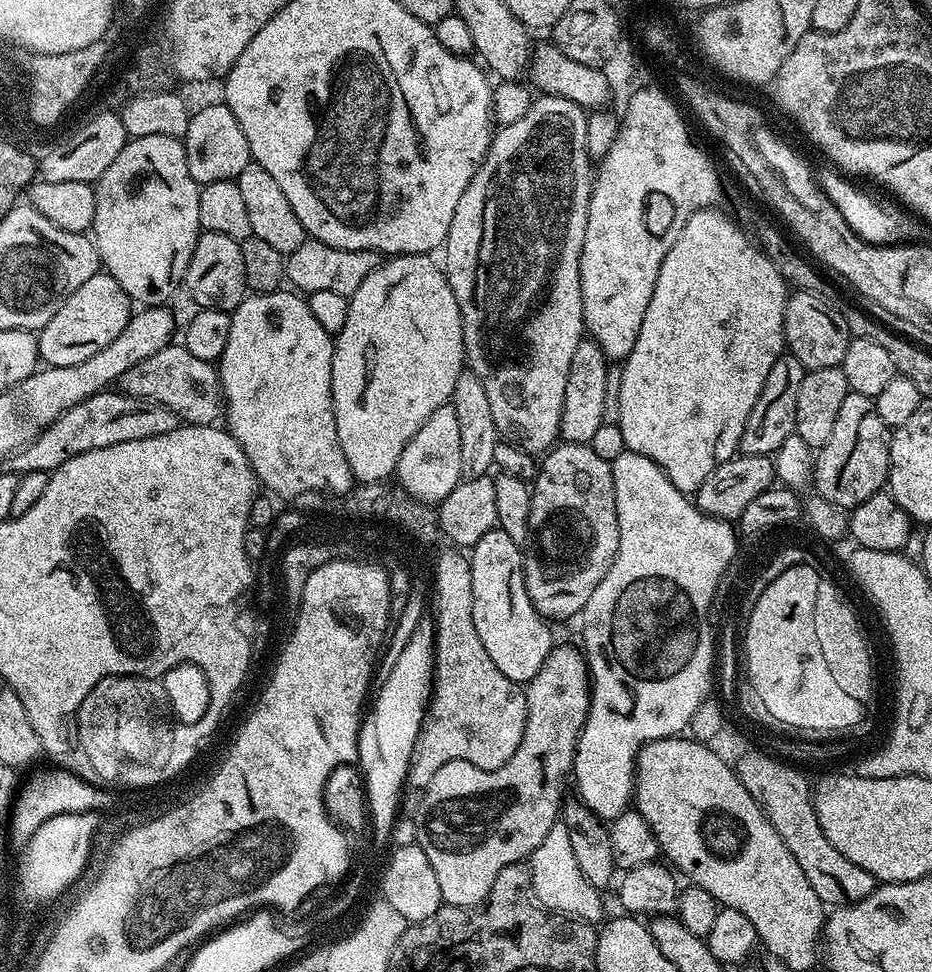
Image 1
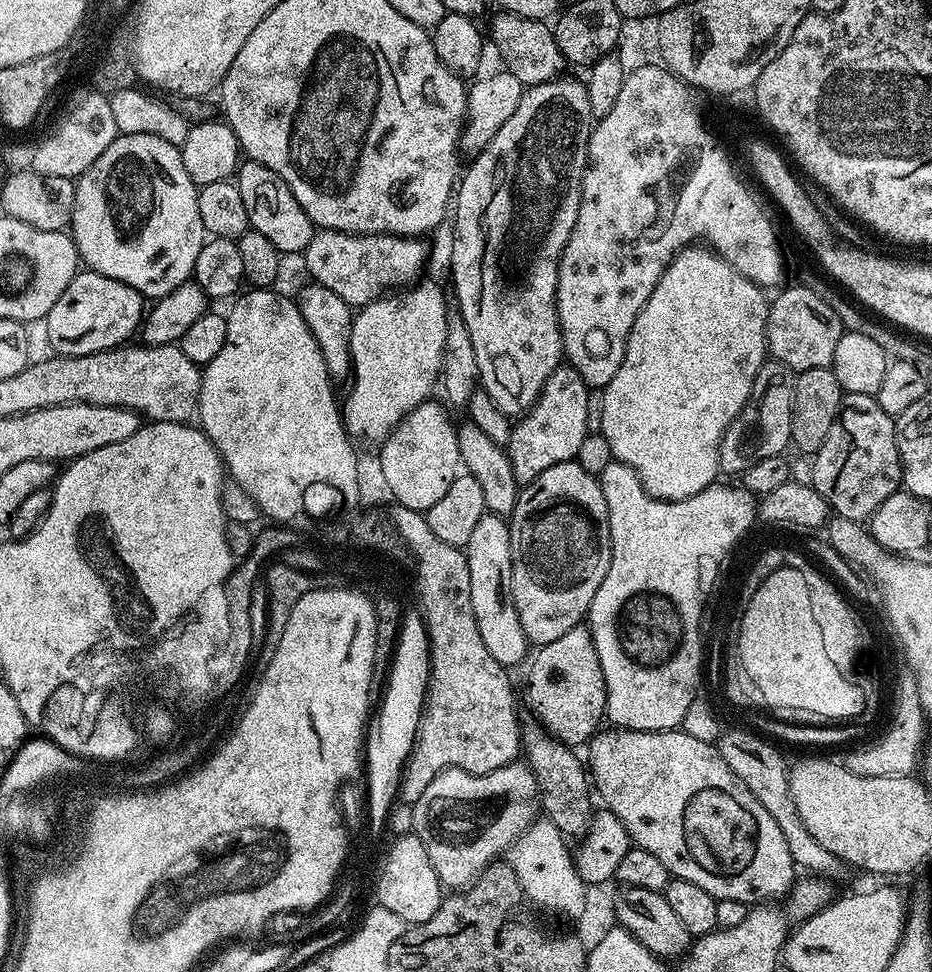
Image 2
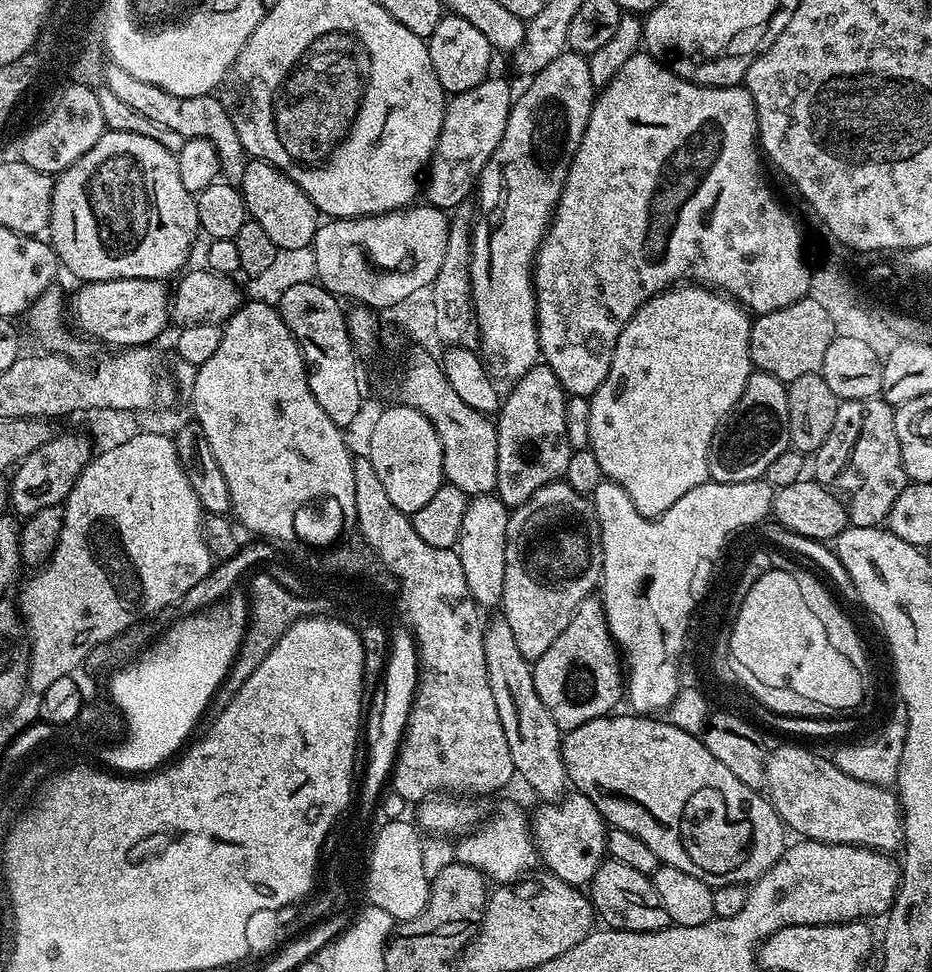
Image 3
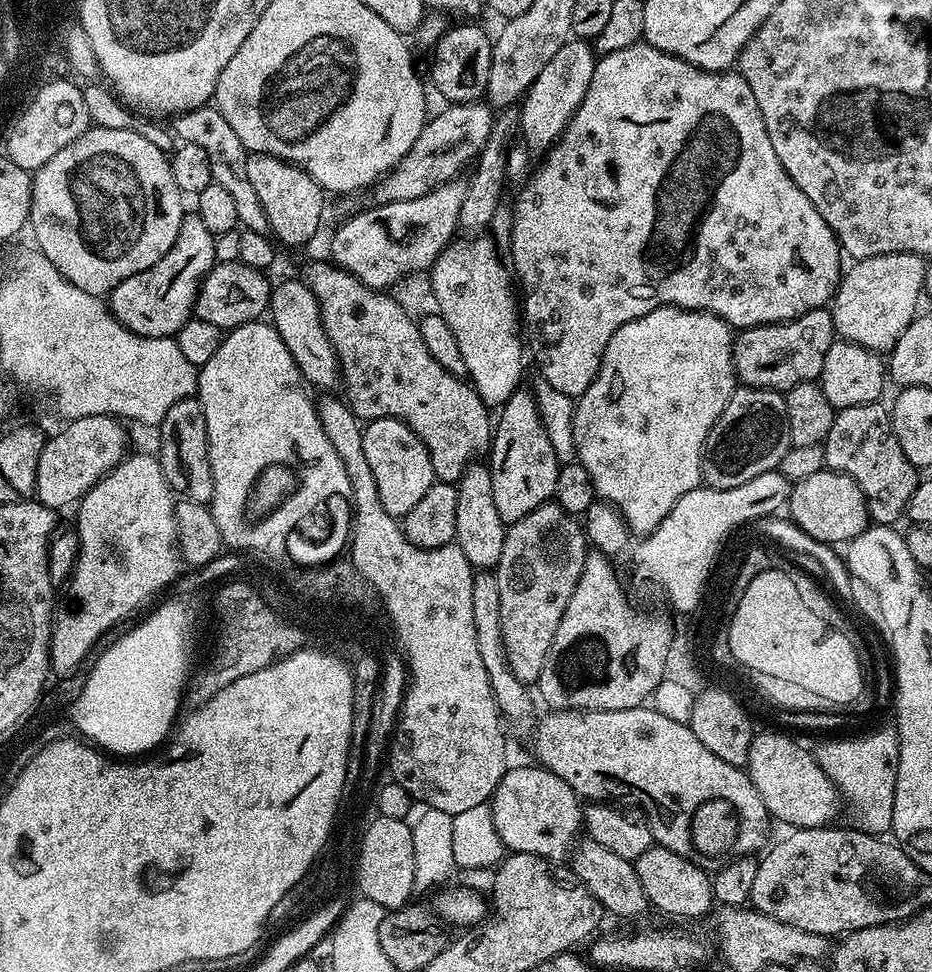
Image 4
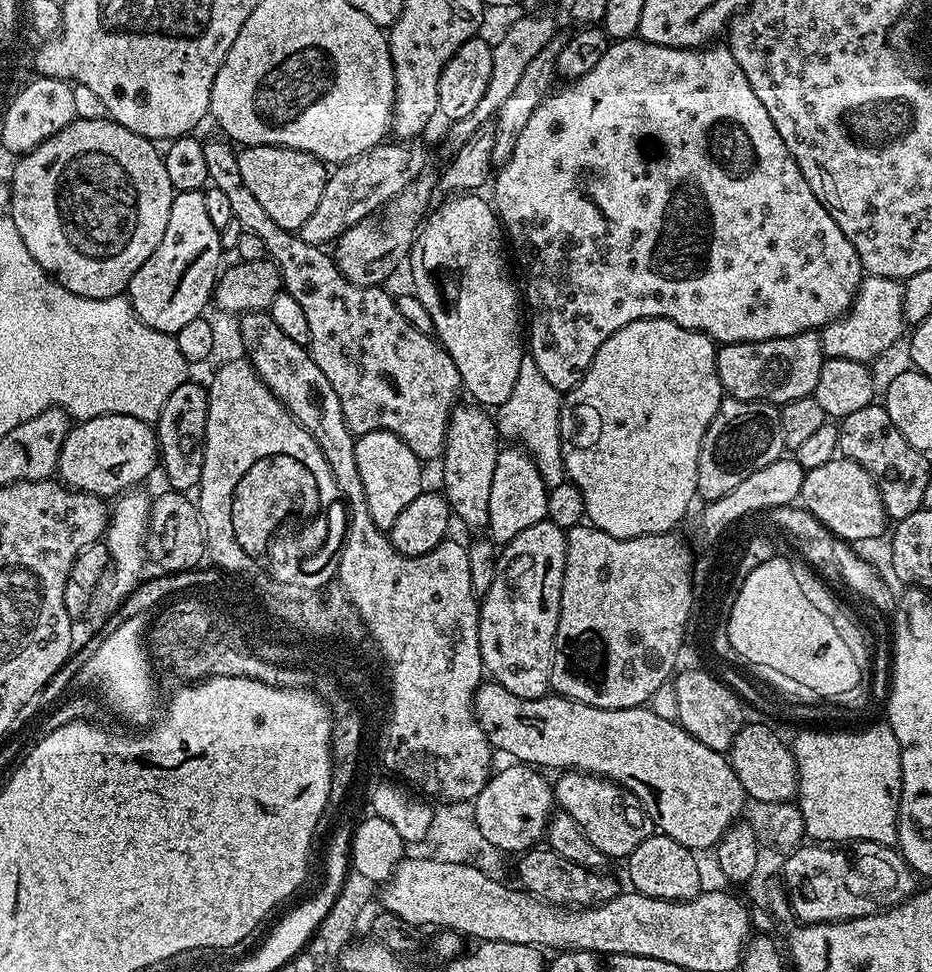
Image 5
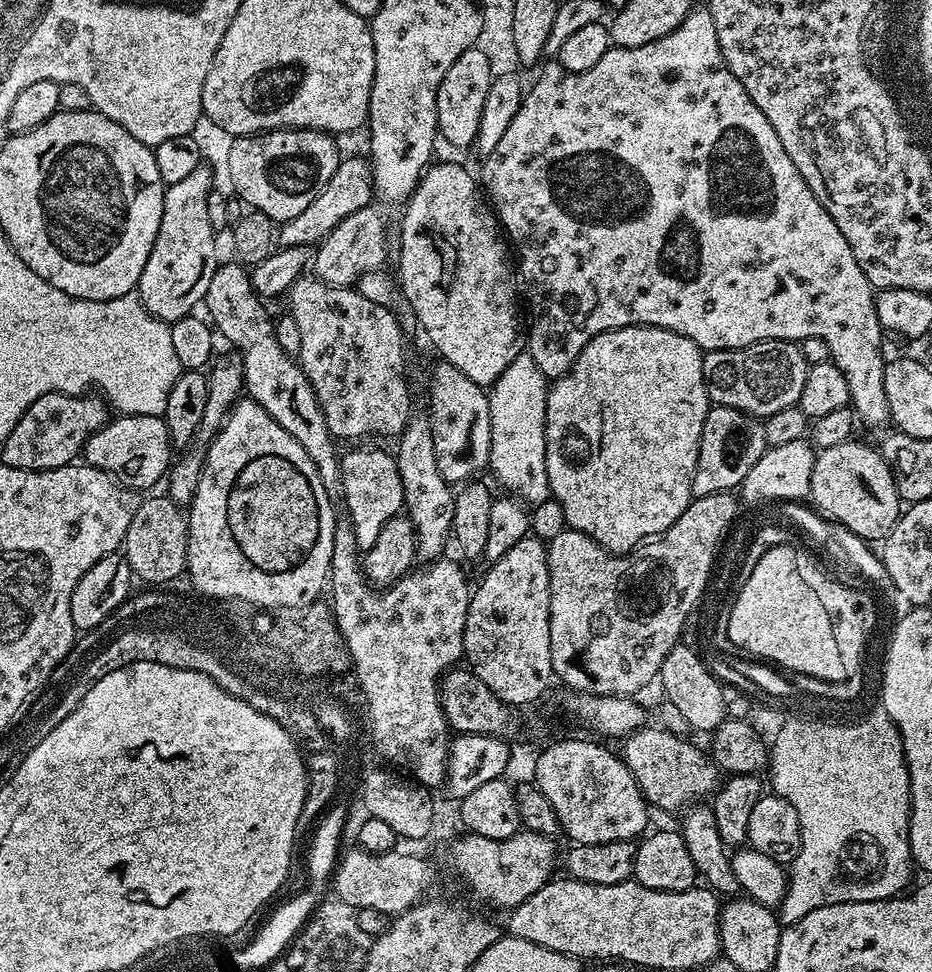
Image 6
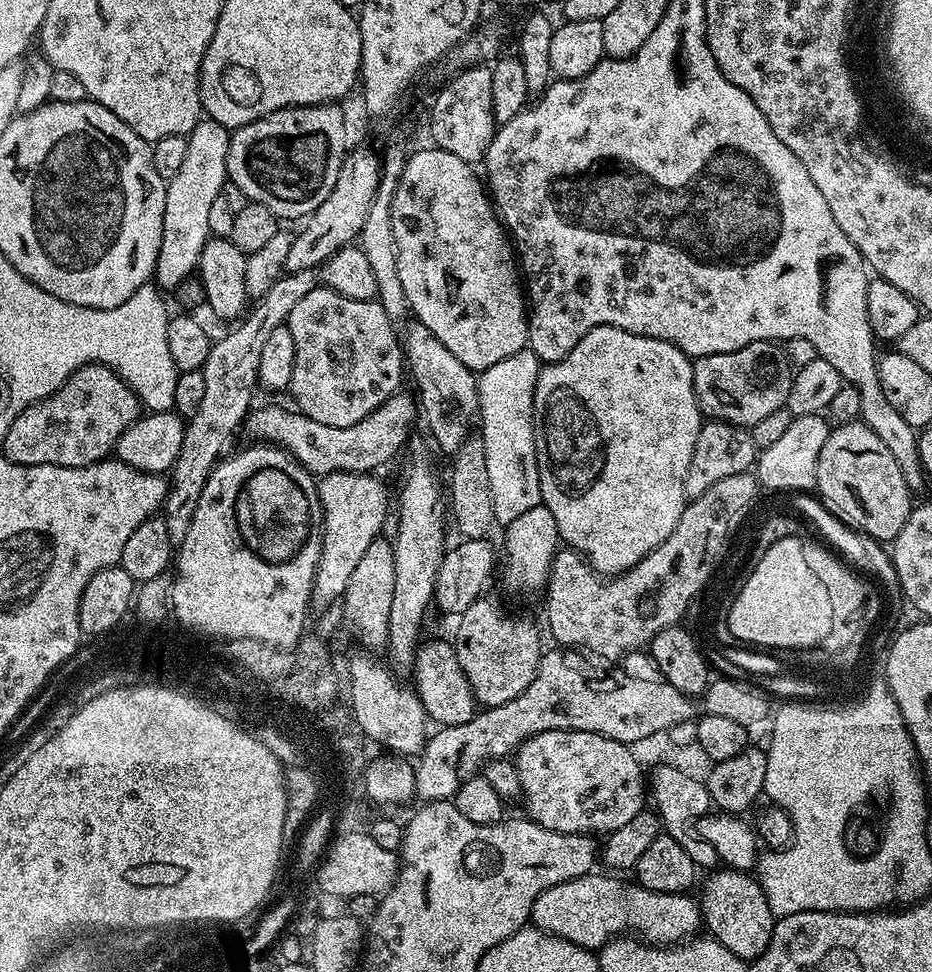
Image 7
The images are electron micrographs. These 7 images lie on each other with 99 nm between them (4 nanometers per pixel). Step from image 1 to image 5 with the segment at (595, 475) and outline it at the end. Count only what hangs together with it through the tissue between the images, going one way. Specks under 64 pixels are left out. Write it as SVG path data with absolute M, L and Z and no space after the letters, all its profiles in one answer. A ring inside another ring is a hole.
M543 520L522 530L518 538L503 545L496 561L496 573L490 590L479 601L478 646L485 673L495 683L506 686L518 698L542 698L549 695L552 679L552 651L562 606L562 578L566 570L566 532L553 520Z

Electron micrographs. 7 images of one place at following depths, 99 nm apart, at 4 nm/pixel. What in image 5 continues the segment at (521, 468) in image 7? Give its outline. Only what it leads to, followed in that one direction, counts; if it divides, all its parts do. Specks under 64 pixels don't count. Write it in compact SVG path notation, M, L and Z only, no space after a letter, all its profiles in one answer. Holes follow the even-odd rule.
M526 358L518 370L518 382L514 382L514 390L510 390L510 398L500 405L495 417L497 433L505 441L515 442L531 454L532 461L538 466L538 474L542 474L542 482L549 489L566 482L560 437L561 403L562 393L546 382L542 370L538 370L532 359Z

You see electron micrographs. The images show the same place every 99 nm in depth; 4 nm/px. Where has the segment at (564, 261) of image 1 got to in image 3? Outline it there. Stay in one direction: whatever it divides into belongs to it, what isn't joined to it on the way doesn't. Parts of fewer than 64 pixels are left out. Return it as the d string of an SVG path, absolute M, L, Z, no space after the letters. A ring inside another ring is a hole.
M565 50L558 54L548 66L533 75L527 82L529 82L528 89L521 96L519 93L512 101L510 118L506 122L506 134L502 134L502 142L498 142L498 150L494 150L494 154L490 154L490 162L486 162L486 166L481 170L479 181L474 189L474 204L478 211L475 213L472 225L469 282L472 284L472 302L476 310L477 330L479 332L478 348L487 363L488 371L500 382L503 382L503 380L508 380L507 382L520 380L526 374L526 370L530 370L541 359L538 326L536 325L536 287L532 281L532 269L536 263L536 251L540 249L540 244L548 232L548 225L552 222L552 214L555 212L556 204L560 200L564 183L568 177L568 171L572 165L572 159L582 142L582 134L590 122L592 103L594 103L598 95L598 89L592 84L592 79L590 78L588 56L580 55L571 50Z

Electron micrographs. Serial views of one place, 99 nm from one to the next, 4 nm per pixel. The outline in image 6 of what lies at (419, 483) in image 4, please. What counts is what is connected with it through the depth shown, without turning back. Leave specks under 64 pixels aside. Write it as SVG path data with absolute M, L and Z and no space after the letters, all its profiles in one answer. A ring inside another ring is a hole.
M356 448L353 452L345 451L340 458L340 469L342 470L342 504L345 504L346 515L352 523L356 545L362 550L374 546L378 533L382 526L390 522L390 518L401 515L404 508L404 490L400 470L396 465L395 455L391 451L383 452L380 448Z

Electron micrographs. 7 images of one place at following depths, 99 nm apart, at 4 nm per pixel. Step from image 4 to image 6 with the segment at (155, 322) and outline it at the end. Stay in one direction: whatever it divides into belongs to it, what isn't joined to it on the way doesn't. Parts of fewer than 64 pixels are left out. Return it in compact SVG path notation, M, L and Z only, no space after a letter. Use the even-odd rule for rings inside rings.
M208 166L194 170L183 182L174 182L164 189L162 226L158 226L158 238L154 238L150 258L142 266L138 285L140 300L154 318L171 322L190 316L194 306L204 300L206 290L210 290L210 278L214 278L218 267L217 233L210 226L210 214L206 214L206 202L213 190Z

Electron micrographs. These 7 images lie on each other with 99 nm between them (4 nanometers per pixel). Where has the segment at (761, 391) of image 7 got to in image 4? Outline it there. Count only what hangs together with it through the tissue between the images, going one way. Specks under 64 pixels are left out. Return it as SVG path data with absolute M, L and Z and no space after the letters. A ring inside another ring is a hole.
M827 307L815 308L793 320L777 324L759 324L735 333L732 342L732 365L736 379L750 388L768 388L771 392L788 392L802 382L819 381L822 362L826 362L826 350L830 350L834 339L832 313Z

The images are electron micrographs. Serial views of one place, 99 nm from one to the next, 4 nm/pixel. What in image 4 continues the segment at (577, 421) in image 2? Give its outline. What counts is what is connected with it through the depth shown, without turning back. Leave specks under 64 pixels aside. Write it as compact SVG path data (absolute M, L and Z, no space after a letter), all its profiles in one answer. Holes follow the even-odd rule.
M518 390L499 409L500 417L495 417L487 466L494 482L494 507L504 525L513 524L530 510L549 503L555 497L561 464L550 446L550 438L544 429L536 397L531 391Z

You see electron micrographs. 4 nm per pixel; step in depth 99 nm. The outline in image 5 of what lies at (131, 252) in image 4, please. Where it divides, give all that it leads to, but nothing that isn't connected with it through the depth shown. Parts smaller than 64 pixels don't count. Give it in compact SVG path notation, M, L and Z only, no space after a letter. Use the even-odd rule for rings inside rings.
M111 118L102 120L78 120L67 124L58 134L54 134L46 142L39 144L34 150L24 153L15 161L16 169L10 179L10 219L18 228L18 234L22 236L22 242L26 244L26 250L30 250L30 258L42 266L53 280L57 280L62 287L78 294L82 298L114 298L121 295L127 289L130 278L154 254L158 242L162 242L162 234L166 231L166 222L170 219L170 206L174 189L170 177L166 175L166 166L161 149L153 141L145 136L134 134L126 130L126 126L117 124Z

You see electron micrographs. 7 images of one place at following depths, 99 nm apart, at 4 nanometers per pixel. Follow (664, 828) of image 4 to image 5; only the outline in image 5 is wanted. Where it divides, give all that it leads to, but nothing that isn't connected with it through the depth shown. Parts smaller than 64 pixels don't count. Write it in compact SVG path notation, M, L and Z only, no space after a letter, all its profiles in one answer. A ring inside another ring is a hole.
M484 682L476 689L476 693L472 699L472 708L476 712L478 726L482 726L486 738L491 742L493 749L497 753L505 752L506 755L512 756L508 758L511 758L513 761L529 766L539 766L544 770L556 768L555 770L590 772L594 776L603 776L611 780L613 784L619 784L624 791L640 799L640 805L647 812L649 818L652 819L653 825L663 835L674 838L674 842L682 842L682 846L693 850L701 850L700 848L708 848L708 850L715 849L716 843L725 836L729 828L733 827L743 817L740 815L744 812L744 804L746 805L744 787L742 786L742 782L738 782L738 774L734 774L727 755L723 752L710 750L710 746L702 746L702 742L698 742L698 738L691 736L679 722L667 720L666 718L658 718L658 714L654 714L651 707L641 706L639 708L619 708L618 710L595 708L589 704L583 704L577 700L568 700L565 696L557 696L555 694L549 694L542 698L531 700L530 698L518 698L518 694L510 694L510 690L506 690L506 686L502 686L501 684Z

